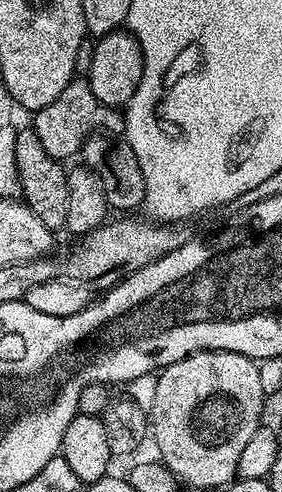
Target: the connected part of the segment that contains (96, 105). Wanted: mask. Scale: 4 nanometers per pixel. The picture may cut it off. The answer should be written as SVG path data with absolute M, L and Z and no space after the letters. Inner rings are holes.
M86 78L71 80L64 90L60 90L60 98L33 113L32 119L32 131L36 138L40 138L40 146L44 146L51 158L59 162L67 162L73 156L75 159L91 136L106 130L102 128L121 129L124 124L123 117L115 109L104 106L96 94L92 94L89 79Z

